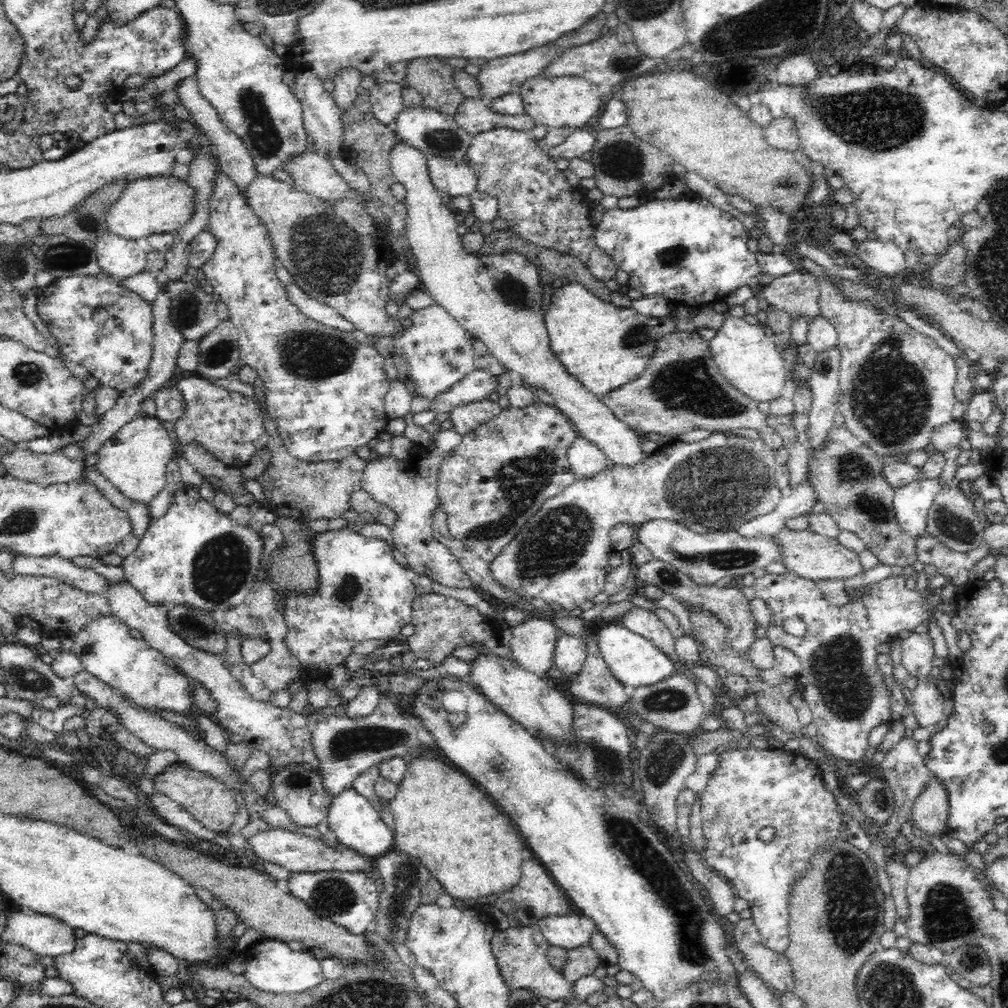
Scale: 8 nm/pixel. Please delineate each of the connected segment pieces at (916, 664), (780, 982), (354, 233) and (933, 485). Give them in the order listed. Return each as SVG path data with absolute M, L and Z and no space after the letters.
M913 633L901 640L901 664L920 680L932 670L935 659L934 645L927 633Z
M740 919L733 929L733 938L743 961L749 965L766 986L778 995L795 987L794 971L785 954L776 953L764 946L753 919Z
M256 172L256 176L252 178L246 190L246 195L252 210L264 221L271 232L277 256L293 276L292 284L299 286L308 296L335 308L368 337L386 338L396 334L398 318L396 316L388 318L384 307L387 304L386 298L389 291L385 271L388 266L399 266L400 260L393 254L393 248L387 240L384 229L372 223L371 217L362 204L352 199L342 199L333 202L334 206L328 209L326 202L315 200L305 192L298 191L294 186L272 178L271 173L262 172Z
M940 478L910 482L907 486L894 489L893 509L899 527L914 540L927 532L928 510L933 500L947 487Z

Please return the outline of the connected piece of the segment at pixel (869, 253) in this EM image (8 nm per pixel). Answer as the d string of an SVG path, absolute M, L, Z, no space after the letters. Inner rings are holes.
M866 239L856 244L856 254L864 262L863 266L874 268L877 274L894 276L908 271L904 251L894 243Z

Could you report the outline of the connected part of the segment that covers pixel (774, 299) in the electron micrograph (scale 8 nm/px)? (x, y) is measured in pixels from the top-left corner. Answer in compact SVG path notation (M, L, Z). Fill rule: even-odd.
M792 271L776 277L753 296L765 299L772 307L787 312L792 320L804 318L811 323L821 315L819 307L820 279L806 271Z

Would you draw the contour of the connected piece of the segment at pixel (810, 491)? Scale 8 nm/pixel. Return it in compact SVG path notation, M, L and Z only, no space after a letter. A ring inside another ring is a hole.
M808 472L801 484L788 488L782 493L780 502L768 514L768 517L754 517L752 520L743 522L737 531L748 536L756 536L761 533L779 534L788 518L804 515L819 501L818 491L813 486L810 481L810 472Z

